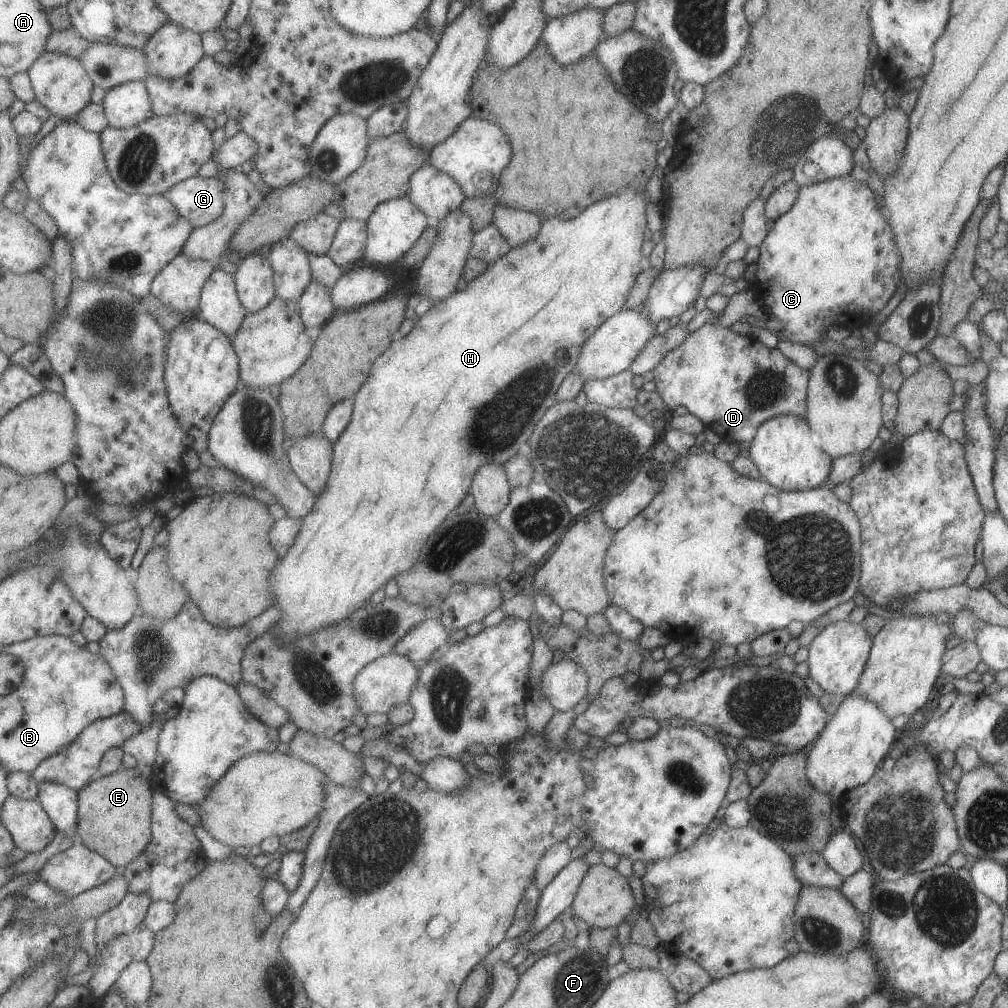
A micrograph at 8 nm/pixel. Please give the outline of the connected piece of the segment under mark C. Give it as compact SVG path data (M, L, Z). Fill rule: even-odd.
M848 174L799 187L794 206L775 220L774 228L759 246L760 256L756 262L759 279L754 281L753 289L759 300L770 306L771 317L784 324L777 334L779 338L812 345L826 339L830 326L860 326L864 322L870 325L899 288L902 276L892 226L883 208L878 206L878 194L867 182Z

